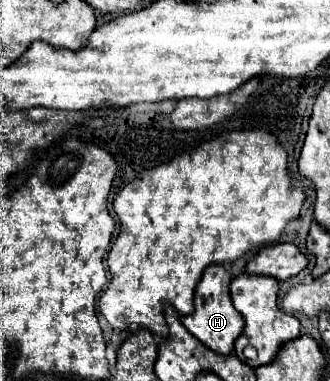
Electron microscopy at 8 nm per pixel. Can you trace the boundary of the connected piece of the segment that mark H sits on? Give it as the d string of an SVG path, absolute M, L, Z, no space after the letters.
M209 265L195 289L195 311L187 317L181 317L181 323L189 333L193 333L197 339L201 339L201 343L221 355L231 353L235 339L243 333L243 317L231 303L229 283L231 275L223 269L223 265Z

